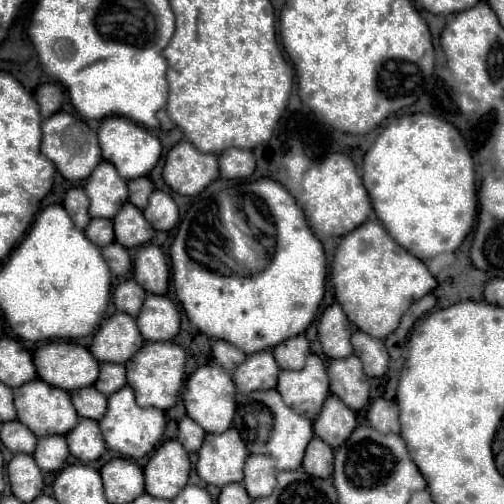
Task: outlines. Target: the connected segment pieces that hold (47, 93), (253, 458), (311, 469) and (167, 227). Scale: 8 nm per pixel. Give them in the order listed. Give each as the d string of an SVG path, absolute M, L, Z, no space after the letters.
M43 83L35 91L35 99L37 99L39 107L41 107L41 115L43 117L51 117L53 113L59 111L61 101L63 101L63 93L61 93L61 89L57 85Z
M249 455L245 463L243 487L251 499L267 497L275 489L275 463L267 455Z
M313 437L303 457L303 469L311 477L325 479L331 475L331 463L333 463L333 449L327 443L323 443L319 437Z
M163 191L151 193L149 205L143 209L143 213L157 231L171 231L179 221L179 211L173 197Z

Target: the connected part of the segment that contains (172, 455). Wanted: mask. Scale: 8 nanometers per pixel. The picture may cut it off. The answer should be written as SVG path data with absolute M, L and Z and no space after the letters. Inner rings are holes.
M177 439L165 441L145 465L145 491L159 499L173 499L189 479L191 463Z

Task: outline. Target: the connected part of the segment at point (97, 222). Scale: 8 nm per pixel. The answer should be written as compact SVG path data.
M91 219L85 235L99 247L105 247L107 243L113 243L113 227L111 227L111 219Z

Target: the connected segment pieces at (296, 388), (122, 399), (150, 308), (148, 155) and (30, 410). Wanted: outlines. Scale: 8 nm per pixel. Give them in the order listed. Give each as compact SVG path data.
M317 355L307 357L307 365L299 371L281 371L275 387L283 401L307 419L315 419L329 395L329 379L325 363Z
M125 385L123 389L115 391L115 395L109 397L107 413L99 421L99 429L103 433L107 449L117 451L119 455L129 457L129 459L141 459L161 441L163 431L165 431L165 413L155 407L145 407L145 409L139 407L135 403L135 395L131 387Z
M147 295L137 327L145 341L171 341L179 333L179 313L175 303L163 295Z
M107 117L107 119L101 121L97 135L99 135L99 145L101 145L103 159L113 163L115 169L119 171L119 175L123 179L127 179L127 181L147 175L155 167L159 157L161 157L161 143L159 143L159 139L153 137L147 129L139 127L137 123L133 123L129 119Z
M35 379L15 389L15 409L17 409L17 419L23 425L27 425L37 437L67 435L67 431L71 431L71 427L75 427L75 423L79 421L79 415L71 403L69 393L63 389L51 387L49 383L43 383L41 379Z

